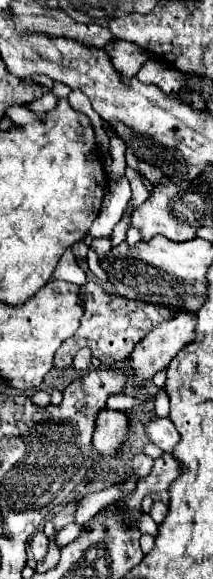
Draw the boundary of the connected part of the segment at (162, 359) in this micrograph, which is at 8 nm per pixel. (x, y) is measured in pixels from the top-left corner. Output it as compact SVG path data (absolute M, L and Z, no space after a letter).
M181 311L173 319L159 323L133 349L129 369L137 385L143 385L153 373L167 369L169 361L195 339L197 317L191 311Z

